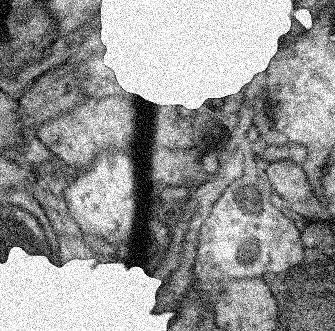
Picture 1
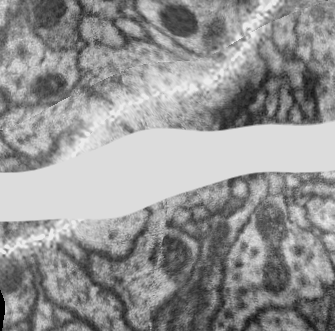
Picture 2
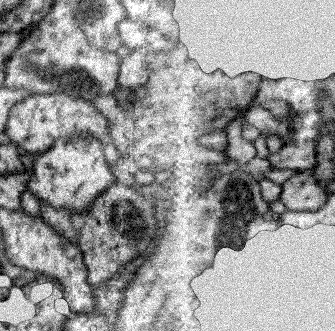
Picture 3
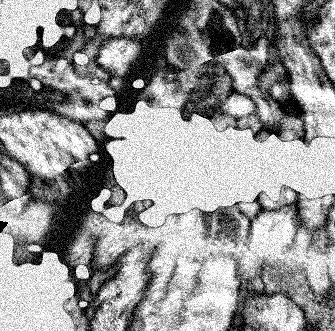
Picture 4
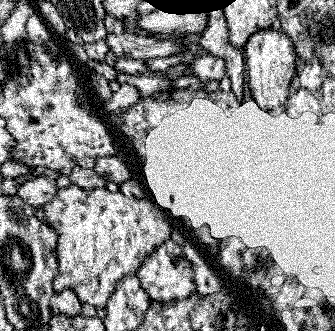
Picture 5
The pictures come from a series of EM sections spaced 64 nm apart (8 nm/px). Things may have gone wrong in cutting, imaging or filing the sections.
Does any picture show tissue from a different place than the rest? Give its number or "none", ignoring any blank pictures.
5

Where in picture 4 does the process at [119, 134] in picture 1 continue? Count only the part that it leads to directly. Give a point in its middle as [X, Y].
[33, 141]

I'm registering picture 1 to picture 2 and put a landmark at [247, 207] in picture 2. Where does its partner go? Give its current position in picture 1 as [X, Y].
[220, 182]

